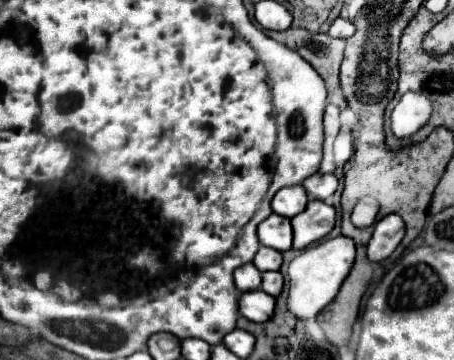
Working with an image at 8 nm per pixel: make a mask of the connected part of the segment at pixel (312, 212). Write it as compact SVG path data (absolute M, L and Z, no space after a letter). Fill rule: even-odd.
M311 200L307 204L307 208L299 214L291 218L293 224L293 250L301 250L307 248L309 244L325 238L335 226L335 208L319 202L319 200Z

